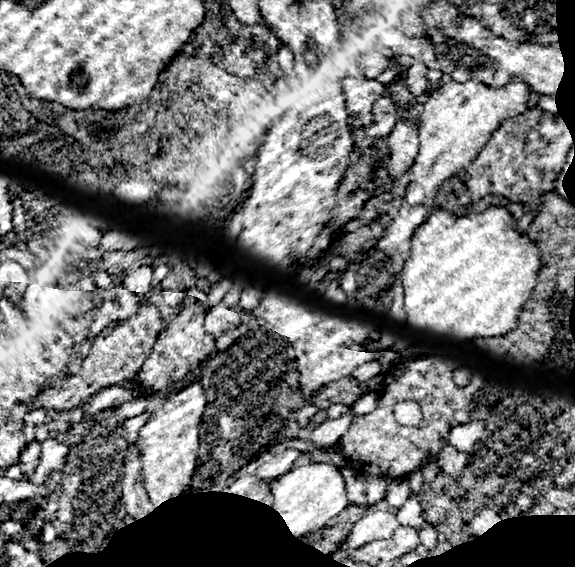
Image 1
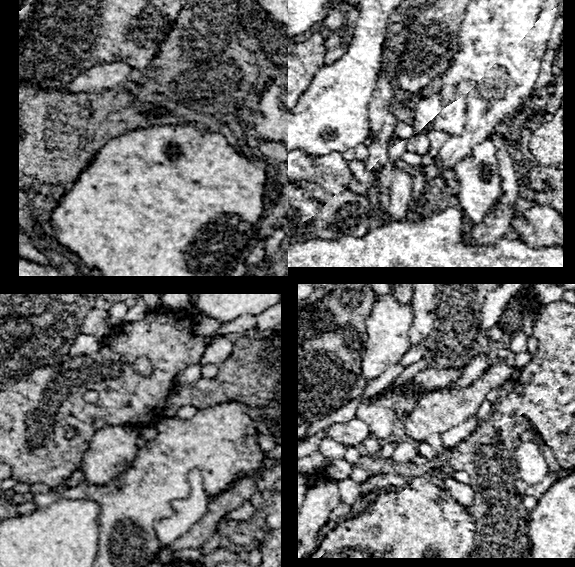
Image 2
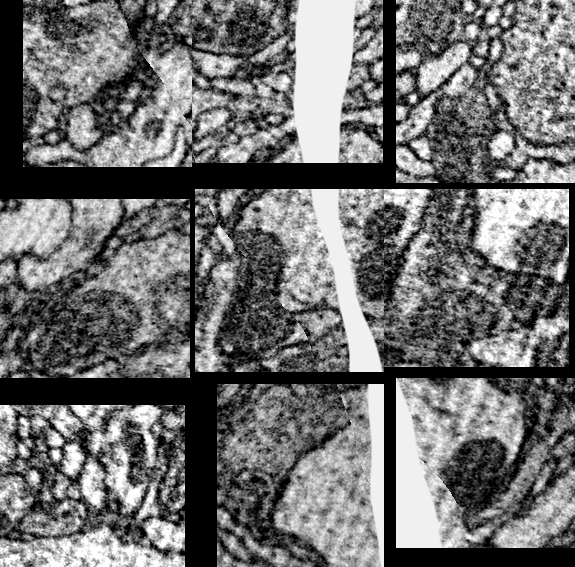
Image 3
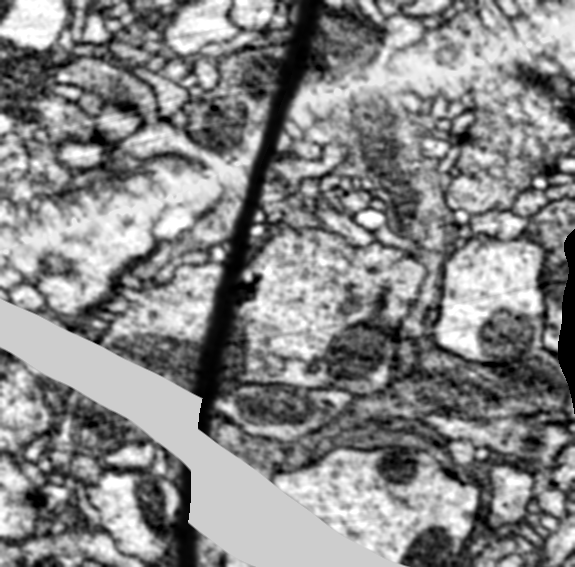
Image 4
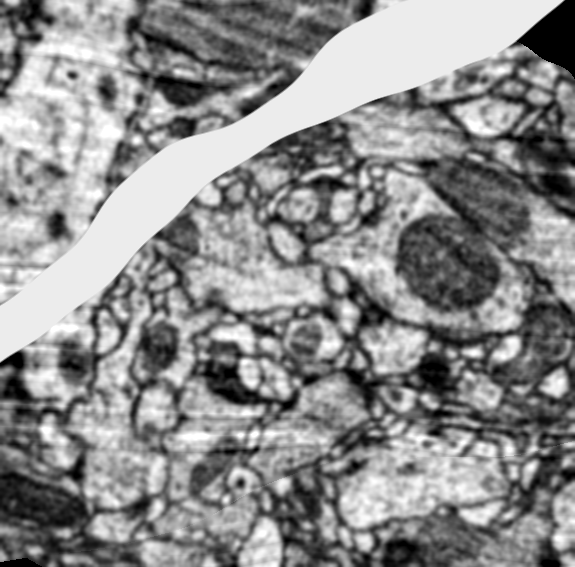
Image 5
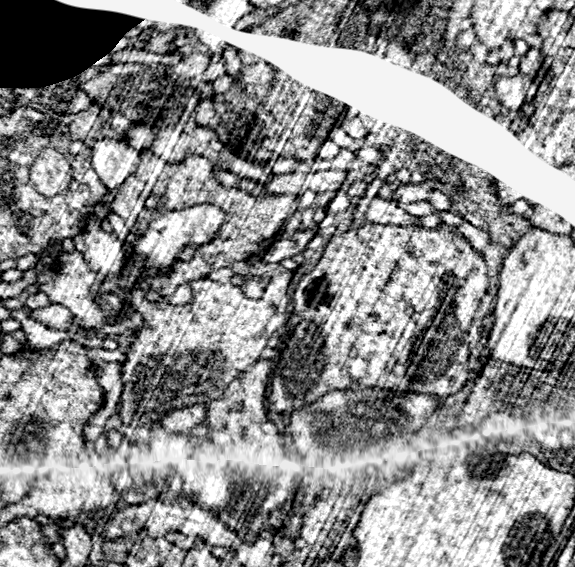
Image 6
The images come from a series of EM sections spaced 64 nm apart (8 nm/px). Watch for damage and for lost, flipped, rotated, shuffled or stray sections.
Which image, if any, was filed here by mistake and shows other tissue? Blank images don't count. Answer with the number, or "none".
5

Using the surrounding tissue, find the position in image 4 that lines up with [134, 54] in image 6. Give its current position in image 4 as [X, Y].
[106, 52]

